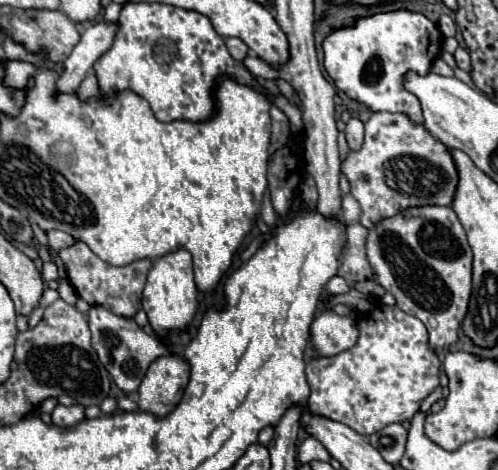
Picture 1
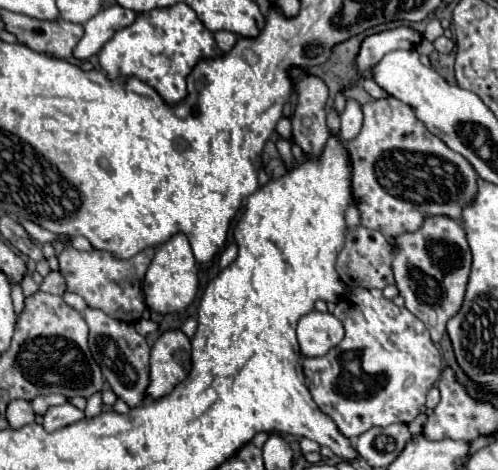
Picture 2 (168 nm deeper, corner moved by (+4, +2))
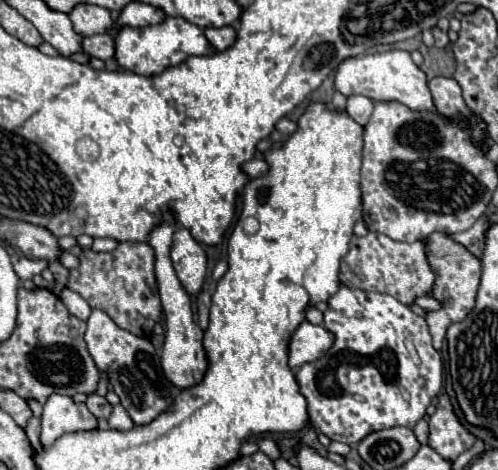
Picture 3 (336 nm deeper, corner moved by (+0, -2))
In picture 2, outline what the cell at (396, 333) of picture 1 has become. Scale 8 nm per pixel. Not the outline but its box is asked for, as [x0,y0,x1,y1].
[302,288,444,438]

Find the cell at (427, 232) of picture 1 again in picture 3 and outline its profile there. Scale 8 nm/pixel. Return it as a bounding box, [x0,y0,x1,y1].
[424,232,482,350]

